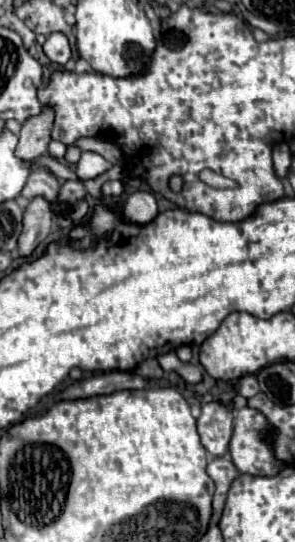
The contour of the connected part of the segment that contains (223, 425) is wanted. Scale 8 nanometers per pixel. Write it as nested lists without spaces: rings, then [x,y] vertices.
[[[215,402],[205,404],[201,408],[201,416],[197,418],[197,430],[201,436],[201,444],[213,456],[223,456],[229,448],[229,438],[233,430],[231,410]]]

